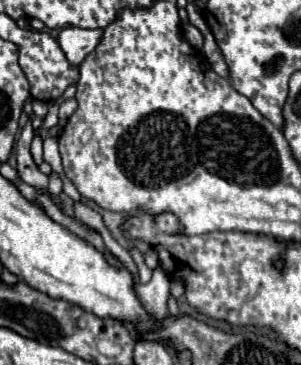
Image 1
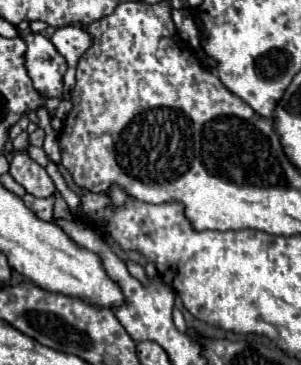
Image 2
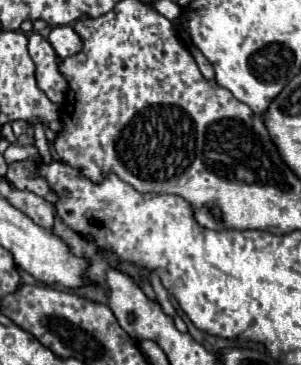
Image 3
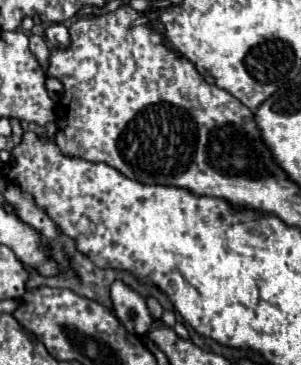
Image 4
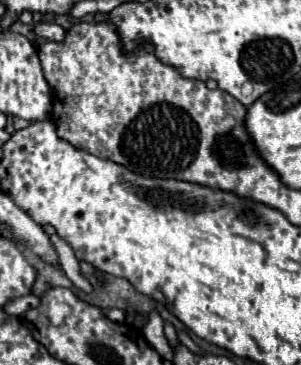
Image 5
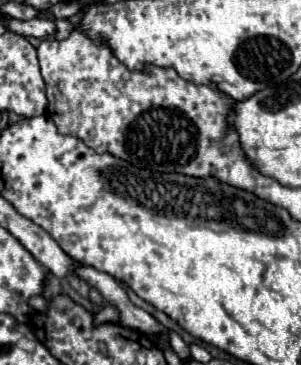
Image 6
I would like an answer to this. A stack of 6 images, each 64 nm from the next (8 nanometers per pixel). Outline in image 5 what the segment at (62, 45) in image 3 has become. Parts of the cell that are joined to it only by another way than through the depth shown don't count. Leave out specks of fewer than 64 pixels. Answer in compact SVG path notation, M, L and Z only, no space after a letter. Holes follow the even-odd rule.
M42 22L42 24L38 24L38 26L36 26L36 34L38 34L40 38L52 40L52 42L62 42L64 36L66 36L64 28L58 26L58 24L54 24L54 22Z

